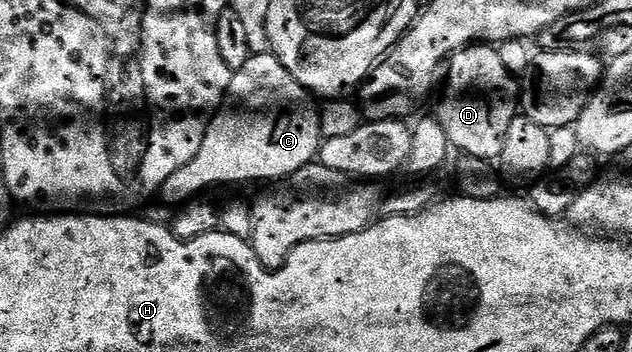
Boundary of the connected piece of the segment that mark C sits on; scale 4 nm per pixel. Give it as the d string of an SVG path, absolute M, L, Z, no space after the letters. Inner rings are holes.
M251 54L244 68L233 71L228 91L231 99L242 102L242 110L226 110L222 108L210 119L206 127L204 144L200 144L200 152L184 168L172 172L168 180L164 180L160 191L165 205L170 208L181 208L193 202L205 192L209 186L230 186L233 182L270 182L273 178L286 180L298 173L300 168L311 165L317 159L318 150L323 144L322 116L319 107L314 107L315 99L309 90L288 72L274 55Z

